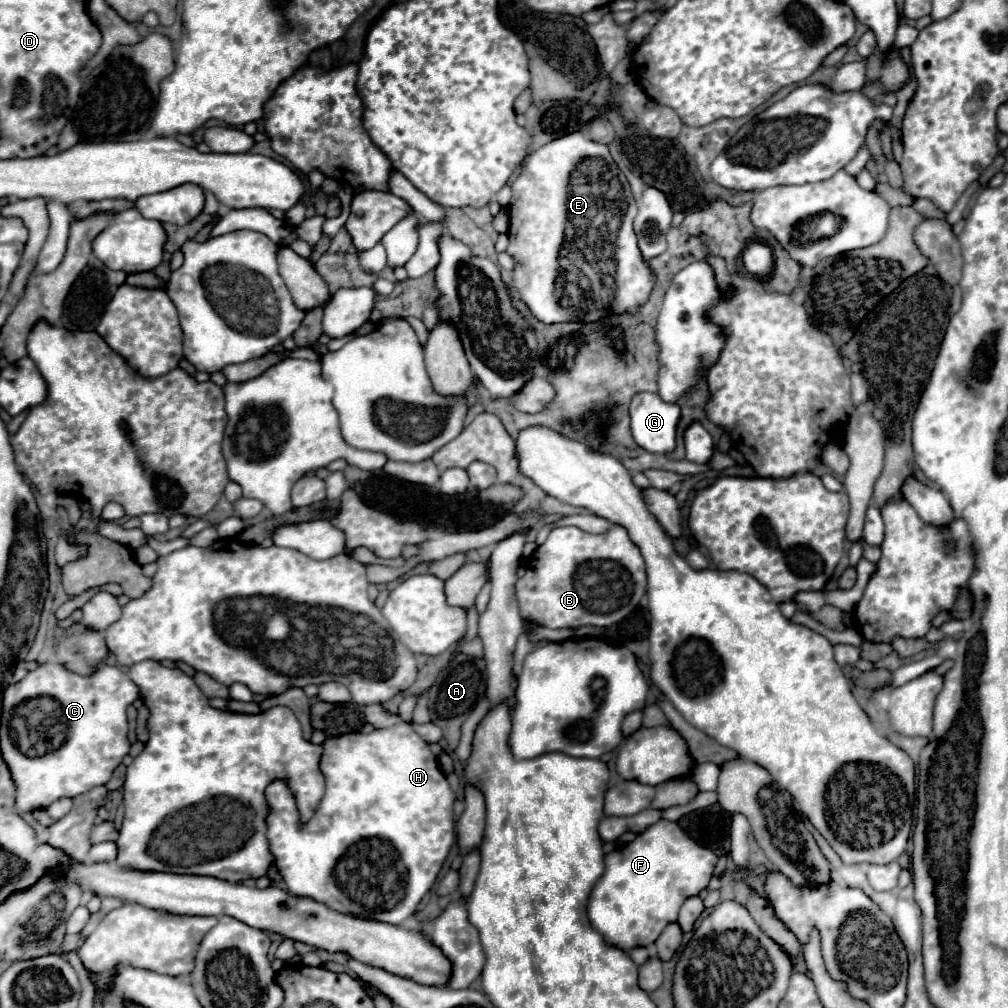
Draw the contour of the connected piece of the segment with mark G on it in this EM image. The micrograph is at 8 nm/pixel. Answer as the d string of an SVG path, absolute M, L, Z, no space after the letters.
M653 392L635 394L629 406L631 432L635 442L653 454L669 454L675 450L677 424L681 406L669 404Z

